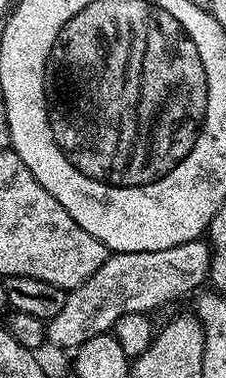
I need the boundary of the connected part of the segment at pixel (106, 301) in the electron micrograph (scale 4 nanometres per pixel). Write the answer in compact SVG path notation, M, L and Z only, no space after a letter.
M205 240L163 248L159 252L110 253L95 276L91 276L79 288L68 291L64 308L48 319L45 327L48 345L69 352L76 351L87 340L110 333L123 316L149 314L184 294L192 295L201 288L196 286L206 285L208 276L209 244Z

